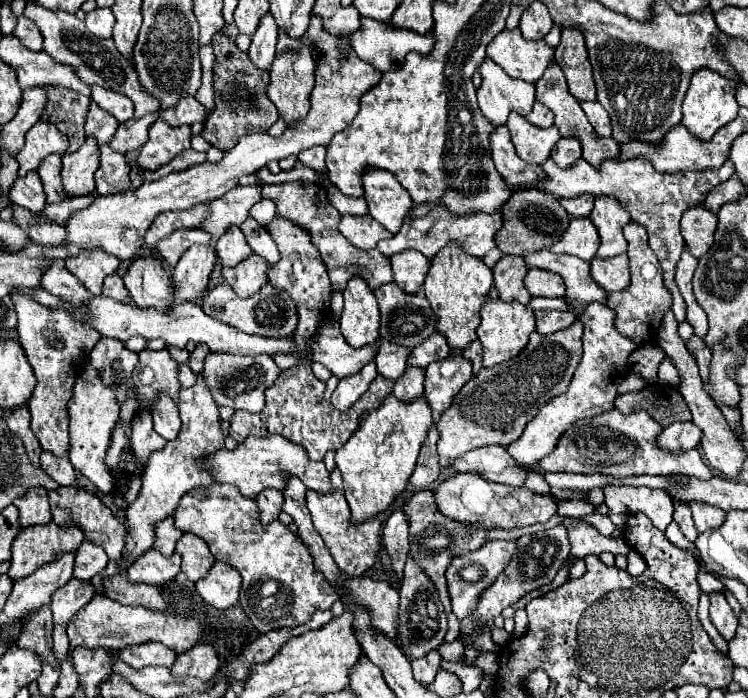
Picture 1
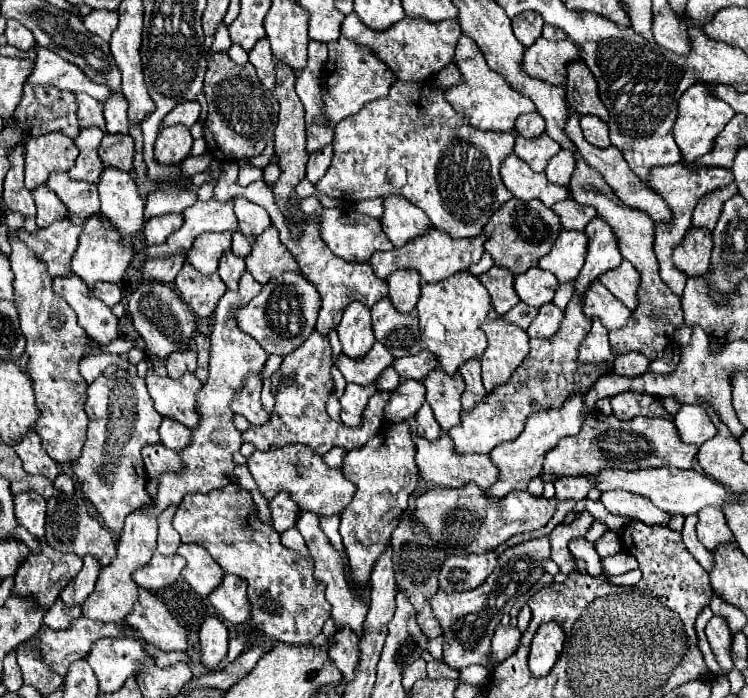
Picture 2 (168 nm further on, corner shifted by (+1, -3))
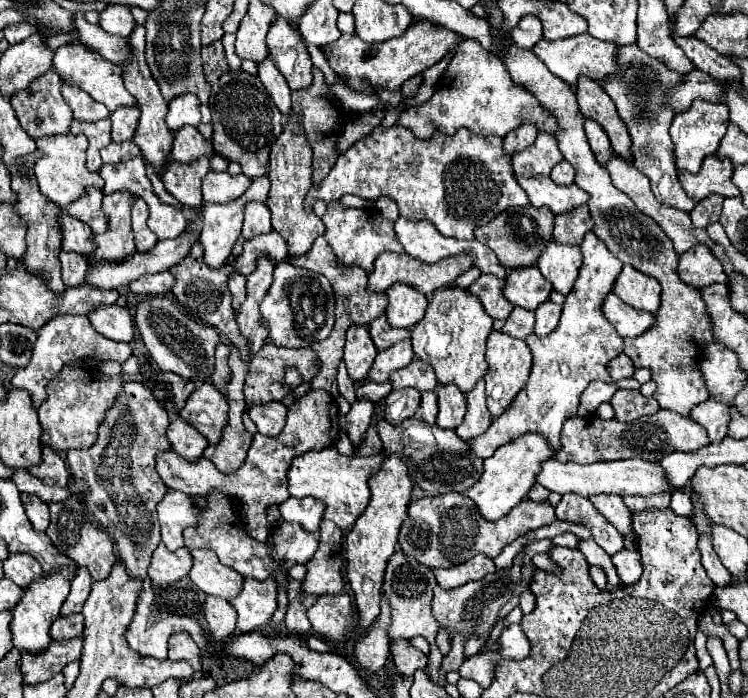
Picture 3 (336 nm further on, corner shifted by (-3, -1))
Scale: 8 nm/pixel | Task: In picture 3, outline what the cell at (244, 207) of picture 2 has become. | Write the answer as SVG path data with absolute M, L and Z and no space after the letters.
M246 203L244 205L244 227L242 227L242 237L252 239L262 233L272 231L270 227L270 211L266 203Z

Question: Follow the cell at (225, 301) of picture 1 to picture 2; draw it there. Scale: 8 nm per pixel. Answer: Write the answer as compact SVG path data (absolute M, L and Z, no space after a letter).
M282 273L280 277L270 279L258 297L250 301L248 307L234 309L234 317L240 325L240 329L248 335L252 335L268 355L280 355L286 357L292 353L292 349L298 349L316 327L320 311L320 295L316 287L300 273Z

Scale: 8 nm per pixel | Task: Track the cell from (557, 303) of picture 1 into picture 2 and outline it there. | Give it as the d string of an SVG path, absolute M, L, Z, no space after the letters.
M518 303L516 307L512 307L506 315L504 315L504 321L520 327L522 331L526 331L530 327L530 323L534 321L538 309L536 307L530 307L530 305L524 305L524 303Z

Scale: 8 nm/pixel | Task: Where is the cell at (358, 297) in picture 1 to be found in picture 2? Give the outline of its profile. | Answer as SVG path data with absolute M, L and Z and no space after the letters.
M360 303L346 307L342 321L338 325L338 337L342 343L342 353L350 359L362 359L374 345L370 323L370 309Z

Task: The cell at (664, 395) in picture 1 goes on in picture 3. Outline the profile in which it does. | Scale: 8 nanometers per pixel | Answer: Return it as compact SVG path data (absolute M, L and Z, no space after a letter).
M618 389L612 395L610 405L614 407L614 419L626 423L642 415L652 415L660 409L654 397L644 397L640 391L630 391L630 389Z

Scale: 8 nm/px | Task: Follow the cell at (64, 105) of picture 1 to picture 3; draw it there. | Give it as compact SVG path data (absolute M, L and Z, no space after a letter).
M54 69L46 71L44 75L40 75L38 79L34 79L28 89L18 91L16 95L12 95L10 103L16 111L16 117L22 125L22 129L32 137L46 137L46 135L66 135L70 131L70 123L74 121L72 109L68 107L68 103L64 103L64 97L60 95L60 87L62 87L62 79L56 75Z

